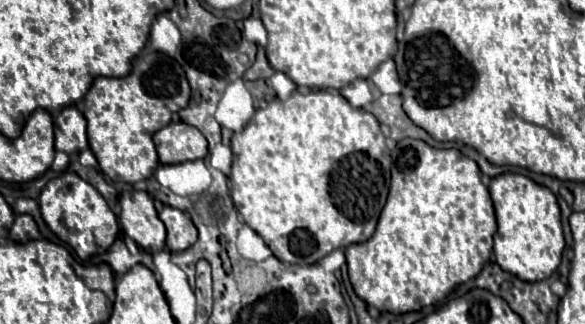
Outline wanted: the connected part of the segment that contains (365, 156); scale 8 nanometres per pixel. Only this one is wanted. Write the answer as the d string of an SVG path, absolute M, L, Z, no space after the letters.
M294 91L288 99L274 99L270 101L264 109L258 109L250 123L244 127L244 131L232 135L232 151L234 151L234 161L232 161L232 173L230 173L230 197L242 215L244 223L252 227L264 243L270 247L270 251L284 263L296 263L296 265L314 265L320 261L324 255L332 253L334 249L344 249L354 243L364 243L368 237L372 237L378 215L386 203L388 197L388 187L390 187L390 151L386 147L386 139L380 131L380 123L372 113L366 113L362 109L352 107L340 93L330 93L330 91Z

